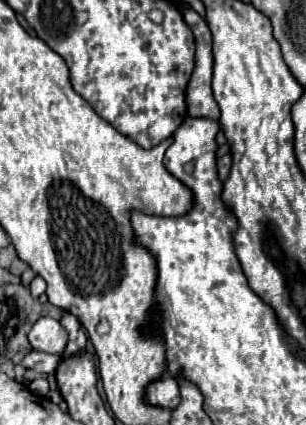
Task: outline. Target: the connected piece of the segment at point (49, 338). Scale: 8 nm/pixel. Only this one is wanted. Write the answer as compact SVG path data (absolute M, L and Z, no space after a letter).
M39 318L29 332L29 342L31 342L33 350L61 356L67 346L67 332L59 320Z

